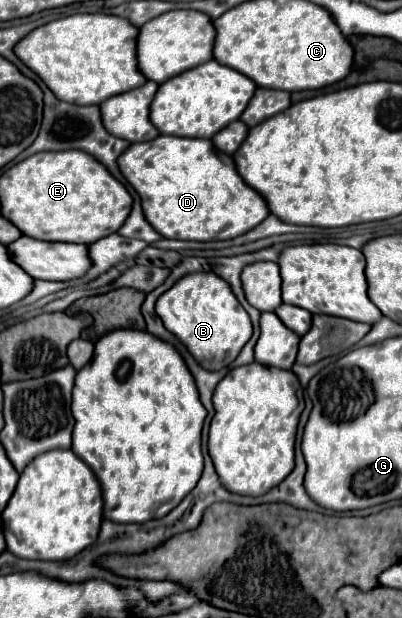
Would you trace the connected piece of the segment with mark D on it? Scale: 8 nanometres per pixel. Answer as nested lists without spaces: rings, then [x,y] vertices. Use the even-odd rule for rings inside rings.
[[[161,134],[151,142],[131,144],[117,164],[139,194],[145,220],[163,238],[229,240],[249,232],[269,214],[265,200],[237,174],[233,158],[219,152],[211,140]]]

